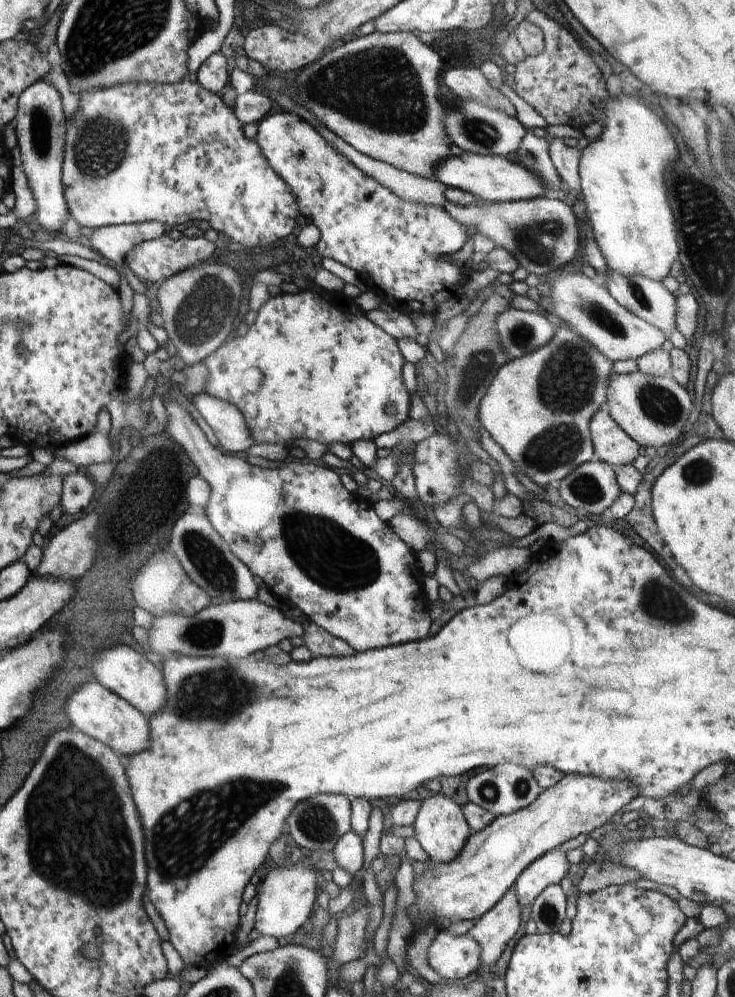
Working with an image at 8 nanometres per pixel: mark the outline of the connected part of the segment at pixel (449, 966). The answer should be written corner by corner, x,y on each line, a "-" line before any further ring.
447,929
438,931
428,949
427,962
441,978
462,979
479,969
480,946
468,934
455,936

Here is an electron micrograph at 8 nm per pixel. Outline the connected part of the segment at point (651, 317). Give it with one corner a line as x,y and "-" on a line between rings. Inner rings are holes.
607,272
608,292
620,306
628,309
628,312
645,320
648,324
656,326
668,339
676,327
676,298
669,292
662,282
654,282
642,274
632,276
620,276
618,272

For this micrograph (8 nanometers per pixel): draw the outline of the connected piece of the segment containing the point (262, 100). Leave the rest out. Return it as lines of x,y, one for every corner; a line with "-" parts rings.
248,91
237,95
233,111
240,124
256,124
273,111
272,106
273,102
265,94

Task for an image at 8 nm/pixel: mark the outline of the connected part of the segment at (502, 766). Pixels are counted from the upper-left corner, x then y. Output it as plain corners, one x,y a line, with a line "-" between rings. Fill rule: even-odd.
512,762
500,763
492,768
479,770
466,784
468,800
472,804
488,810
495,817
508,816
513,812
526,808
536,800
541,791
538,782
534,780
531,769

